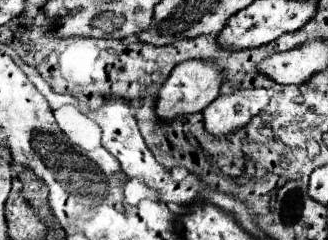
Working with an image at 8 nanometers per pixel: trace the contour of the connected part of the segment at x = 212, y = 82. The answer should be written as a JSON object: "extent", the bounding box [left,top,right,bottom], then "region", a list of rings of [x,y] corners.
{"extent":[156,61,224,123],"region":[[[184,61],[178,67],[174,67],[174,71],[170,73],[170,77],[166,79],[166,83],[162,85],[162,89],[158,91],[156,97],[156,115],[162,123],[168,123],[170,119],[188,115],[188,113],[202,113],[220,93],[220,85],[222,85],[224,75],[208,61]]]}

